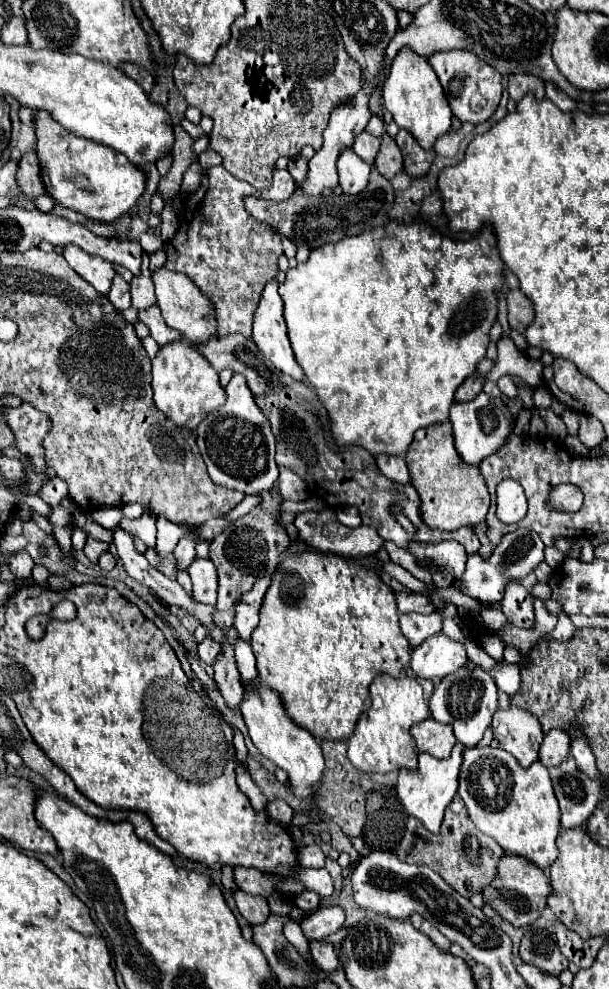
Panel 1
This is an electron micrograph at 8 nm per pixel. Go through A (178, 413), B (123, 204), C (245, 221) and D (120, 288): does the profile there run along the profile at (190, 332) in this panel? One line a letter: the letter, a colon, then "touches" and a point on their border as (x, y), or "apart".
A: touches (189, 341)
B: apart
C: touches (200, 290)
D: apart

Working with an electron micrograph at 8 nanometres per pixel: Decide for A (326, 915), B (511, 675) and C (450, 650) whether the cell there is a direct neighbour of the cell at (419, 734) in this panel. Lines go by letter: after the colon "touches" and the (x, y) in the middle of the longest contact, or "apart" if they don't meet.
A: apart
B: apart
C: apart

